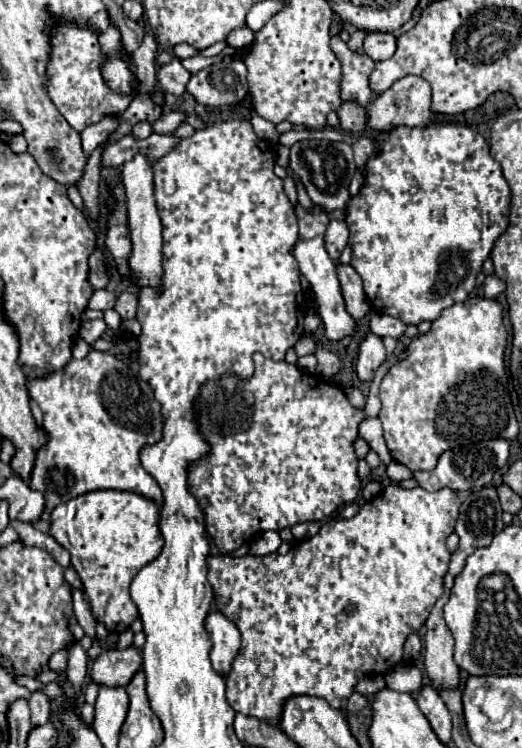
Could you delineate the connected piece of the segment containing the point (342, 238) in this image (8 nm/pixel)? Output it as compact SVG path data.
M332 220L328 224L328 230L324 234L324 242L326 242L326 252L328 256L336 262L342 254L342 250L348 244L348 226L342 220Z

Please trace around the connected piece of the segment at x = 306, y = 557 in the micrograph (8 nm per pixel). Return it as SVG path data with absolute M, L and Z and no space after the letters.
M390 484L372 502L366 502L352 520L334 520L332 518L332 520L324 522L316 536L300 542L298 546L294 546L284 556L274 552L274 554L264 556L264 558L250 556L250 554L246 554L242 558L232 558L232 556L212 556L212 558L208 558L208 580L214 588L216 606L226 618L230 618L238 626L238 630L242 634L240 654L236 656L230 674L226 676L228 704L240 714L256 716L256 718L268 720L272 724L278 724L284 700L290 698L290 696L296 696L296 694L308 694L308 696L324 698L330 704L330 708L344 710L348 698L354 692L354 684L360 678L370 676L370 674L386 674L390 668L398 666L402 662L402 648L404 648L406 638L410 634L418 632L424 626L426 618L430 616L434 602L444 592L444 576L448 572L448 560L450 560L450 550L446 548L446 538L454 532L458 508L460 508L460 498L450 488L426 492L420 486L416 486L412 490L404 490L398 484Z

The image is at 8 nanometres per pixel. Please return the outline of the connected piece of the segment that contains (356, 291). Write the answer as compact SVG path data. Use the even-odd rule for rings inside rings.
M338 264L338 278L340 278L340 286L342 286L342 296L348 308L348 314L358 322L366 316L370 304L366 300L364 288L362 288L362 280L356 274L356 270L352 266L342 266Z

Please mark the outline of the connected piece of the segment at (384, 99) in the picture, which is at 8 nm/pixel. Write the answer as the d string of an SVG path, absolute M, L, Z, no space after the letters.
M404 76L394 82L386 92L368 104L368 126L376 132L390 130L394 126L426 126L430 122L430 84L420 76Z

